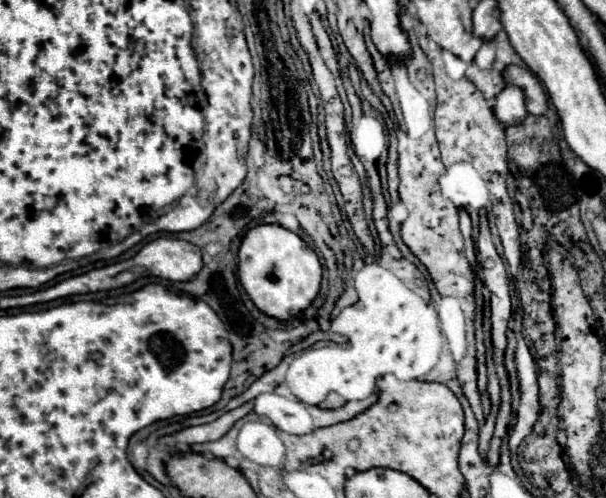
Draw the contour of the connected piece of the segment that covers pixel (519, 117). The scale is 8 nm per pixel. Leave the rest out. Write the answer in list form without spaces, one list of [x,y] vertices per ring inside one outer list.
[[[509,84],[501,94],[497,94],[495,98],[495,116],[503,126],[511,126],[511,124],[521,124],[527,116],[527,108],[525,108],[525,96],[523,90],[519,86]]]

